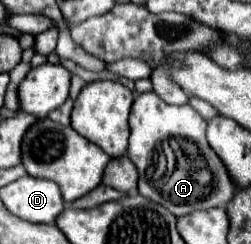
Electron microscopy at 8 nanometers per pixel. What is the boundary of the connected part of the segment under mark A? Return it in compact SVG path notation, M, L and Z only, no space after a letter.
M155 92L139 94L129 114L129 152L127 156L139 170L139 194L165 206L175 216L193 210L225 206L235 196L235 184L225 164L205 138L207 122L189 106L171 106Z

